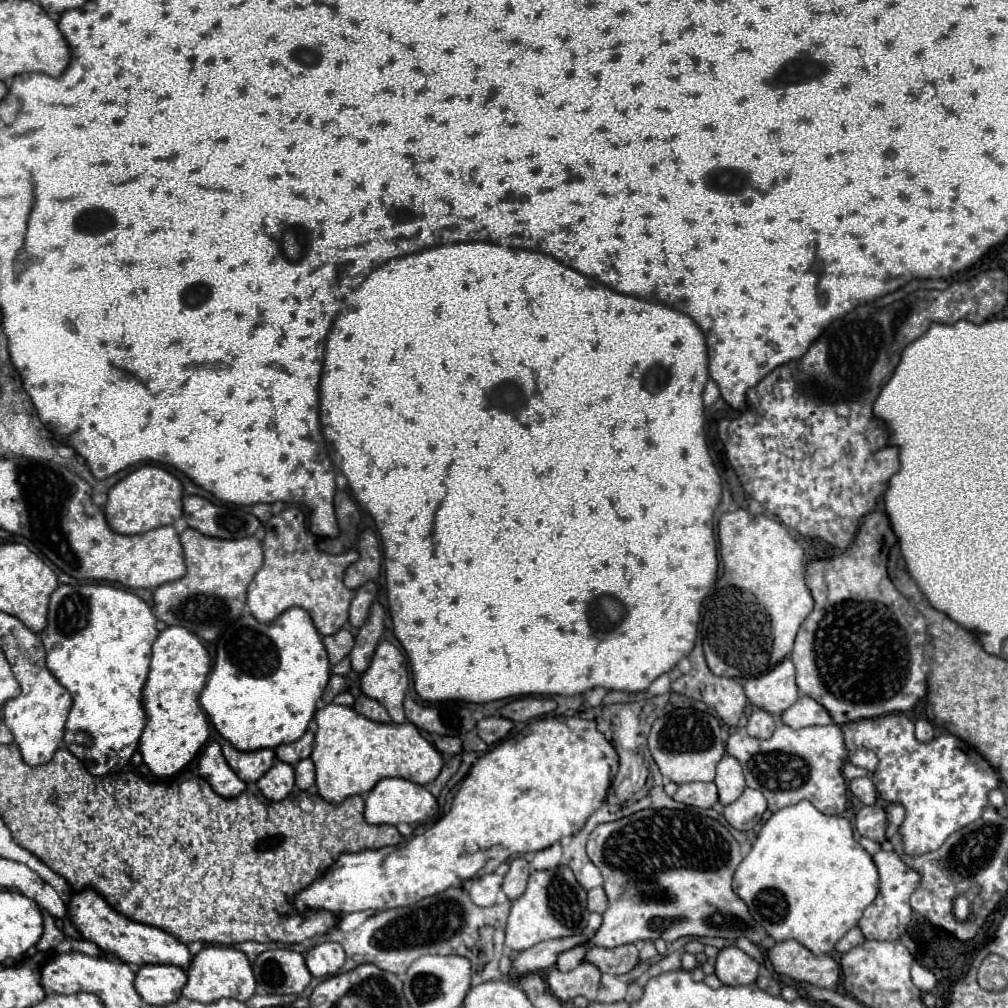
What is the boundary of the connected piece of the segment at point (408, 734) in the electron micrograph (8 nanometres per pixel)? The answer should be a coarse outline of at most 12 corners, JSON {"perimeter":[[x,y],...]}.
{"perimeter":[[326,705],[314,751],[328,803],[384,777],[434,781],[442,755],[412,723]]}

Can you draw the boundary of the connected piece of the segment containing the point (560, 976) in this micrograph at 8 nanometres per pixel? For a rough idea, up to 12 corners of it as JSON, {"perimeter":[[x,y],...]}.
{"perimeter":[[584,961],[568,973],[546,977],[560,1001],[578,995],[596,1001],[600,971]]}

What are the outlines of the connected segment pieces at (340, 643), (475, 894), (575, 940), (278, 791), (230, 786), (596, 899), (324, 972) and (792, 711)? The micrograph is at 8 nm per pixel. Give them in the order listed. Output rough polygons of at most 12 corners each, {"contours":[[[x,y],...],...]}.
{"contours":[[[350,631],[324,637],[330,665],[348,657],[354,647]],[[496,873],[472,879],[468,893],[478,907],[496,903],[502,877]],[[588,935],[536,943],[516,955],[510,975],[544,971]],[[282,761],[258,779],[270,801],[294,789],[294,767]],[[216,741],[204,747],[200,775],[222,797],[246,783],[234,775]],[[602,887],[588,891],[588,909],[600,915],[608,909]],[[320,943],[306,953],[314,977],[330,977],[344,965],[340,943]],[[802,695],[780,721],[792,729],[830,725],[828,711]]]}

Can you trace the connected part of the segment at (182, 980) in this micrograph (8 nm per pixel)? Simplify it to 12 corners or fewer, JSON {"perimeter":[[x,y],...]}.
{"perimeter":[[144,965],[136,991],[148,1005],[170,1005],[188,975],[174,965]]}

